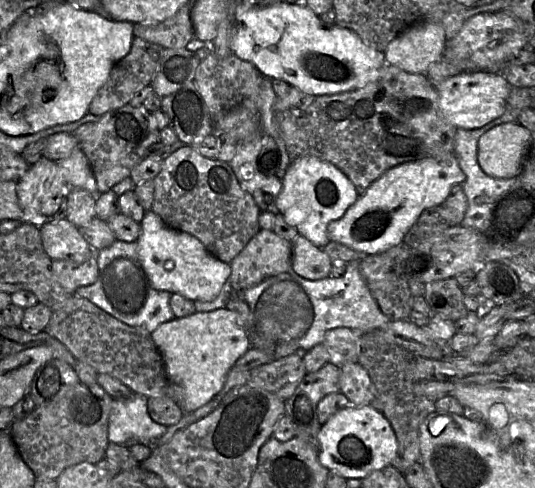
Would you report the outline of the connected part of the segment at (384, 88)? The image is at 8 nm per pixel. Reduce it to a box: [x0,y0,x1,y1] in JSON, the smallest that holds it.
[274,63,457,195]

